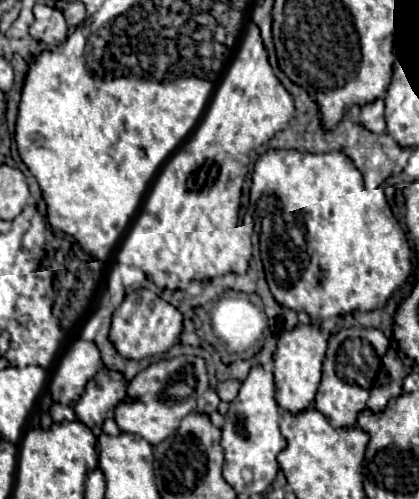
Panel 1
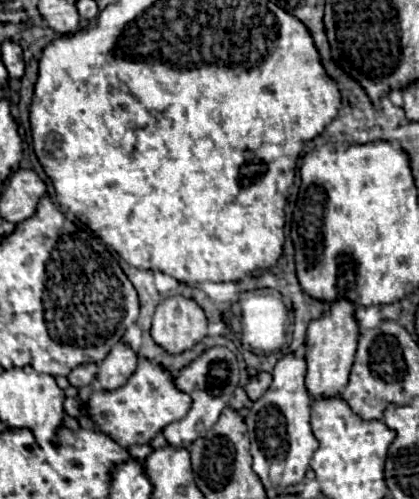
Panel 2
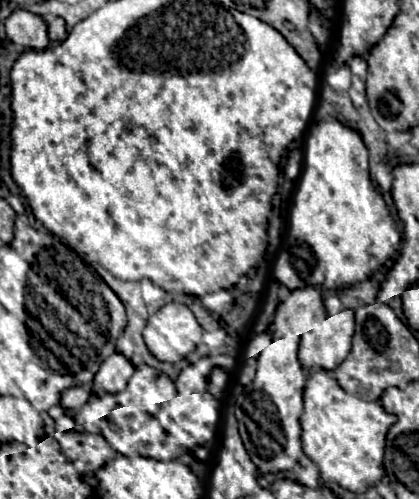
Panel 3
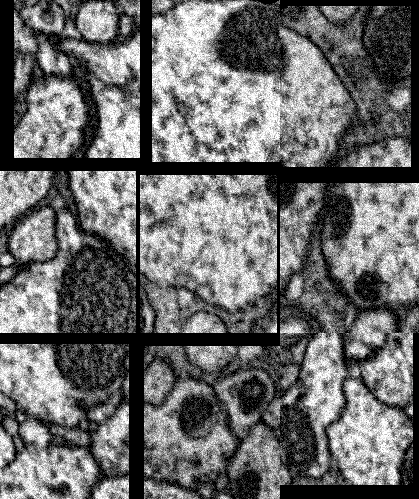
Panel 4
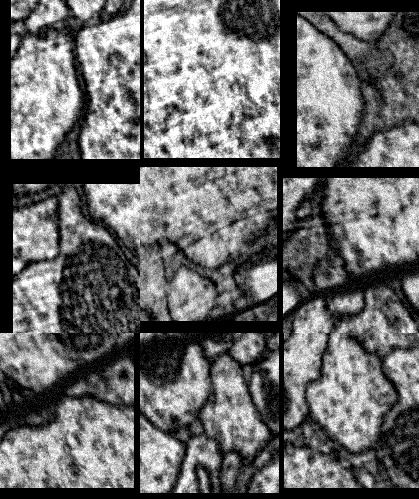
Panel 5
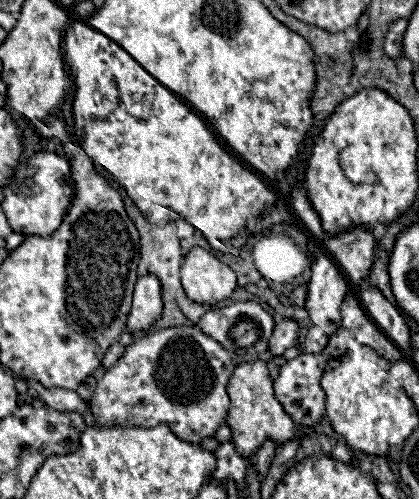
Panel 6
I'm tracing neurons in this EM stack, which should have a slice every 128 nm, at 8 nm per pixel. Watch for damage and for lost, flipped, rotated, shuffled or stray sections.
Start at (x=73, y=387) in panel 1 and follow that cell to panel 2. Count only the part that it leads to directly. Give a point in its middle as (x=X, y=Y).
(x=115, y=370)

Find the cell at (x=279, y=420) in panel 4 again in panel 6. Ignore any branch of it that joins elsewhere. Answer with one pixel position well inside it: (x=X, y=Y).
(x=286, y=332)

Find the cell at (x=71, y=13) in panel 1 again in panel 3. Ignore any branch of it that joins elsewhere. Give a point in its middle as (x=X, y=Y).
(x=57, y=30)

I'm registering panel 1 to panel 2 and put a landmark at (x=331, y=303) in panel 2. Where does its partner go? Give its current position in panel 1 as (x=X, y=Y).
(x=306, y=296)

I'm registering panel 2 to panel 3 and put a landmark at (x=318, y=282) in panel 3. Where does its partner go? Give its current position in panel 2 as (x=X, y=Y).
(x=360, y=281)

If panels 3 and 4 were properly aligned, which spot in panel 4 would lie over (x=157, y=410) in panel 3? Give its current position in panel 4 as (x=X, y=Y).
(x=168, y=441)

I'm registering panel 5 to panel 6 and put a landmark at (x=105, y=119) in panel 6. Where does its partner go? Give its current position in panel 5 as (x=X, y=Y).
(x=121, y=138)

